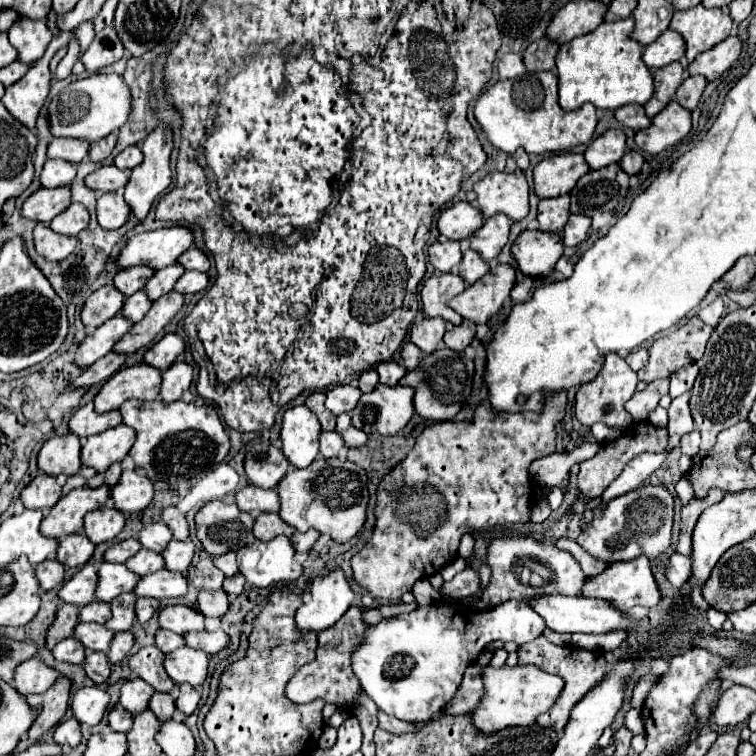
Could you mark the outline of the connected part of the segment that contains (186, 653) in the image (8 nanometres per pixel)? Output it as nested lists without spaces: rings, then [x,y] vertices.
[[[182,647],[166,655],[164,667],[176,685],[190,683],[194,687],[200,687],[208,677],[208,655],[200,649]]]

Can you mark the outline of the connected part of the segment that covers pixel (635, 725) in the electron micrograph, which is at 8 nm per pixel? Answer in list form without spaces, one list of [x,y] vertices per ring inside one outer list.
[[[631,709],[628,711],[625,715],[624,726],[629,729],[633,735],[644,733],[644,722],[642,721],[641,710]]]

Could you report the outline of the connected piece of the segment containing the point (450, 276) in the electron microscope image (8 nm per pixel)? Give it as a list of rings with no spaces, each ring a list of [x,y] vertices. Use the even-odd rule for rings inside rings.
[[[444,273],[444,275],[432,275],[424,281],[424,287],[420,291],[422,295],[422,309],[428,317],[442,317],[450,321],[452,325],[462,323],[462,317],[450,309],[448,301],[462,293],[466,289],[466,283],[456,273]]]

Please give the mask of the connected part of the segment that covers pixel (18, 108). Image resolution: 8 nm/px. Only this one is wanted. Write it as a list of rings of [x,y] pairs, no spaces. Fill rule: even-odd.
[[[74,31],[61,32],[60,35],[56,35],[44,55],[34,61],[28,69],[28,73],[16,81],[14,85],[6,87],[6,93],[2,97],[2,103],[4,107],[20,121],[24,123],[28,129],[34,129],[36,125],[36,117],[40,113],[40,107],[44,105],[46,97],[48,97],[48,91],[50,91],[50,69],[48,69],[48,63],[52,59],[52,55],[66,47],[71,39],[73,39]]]

